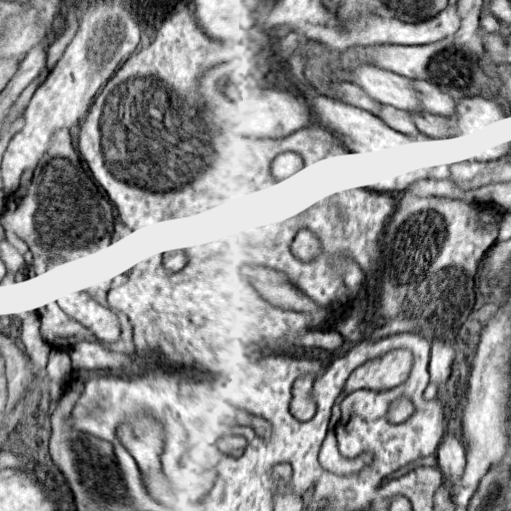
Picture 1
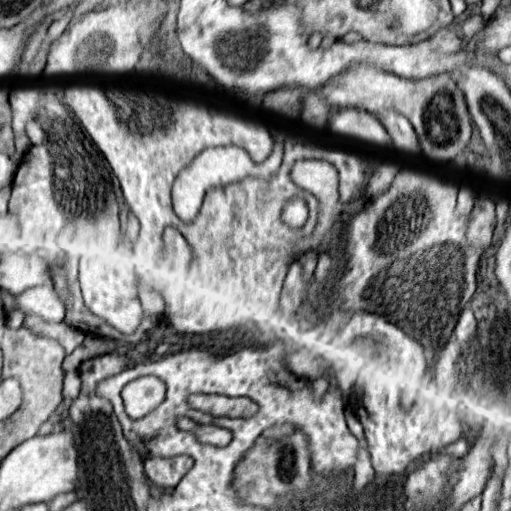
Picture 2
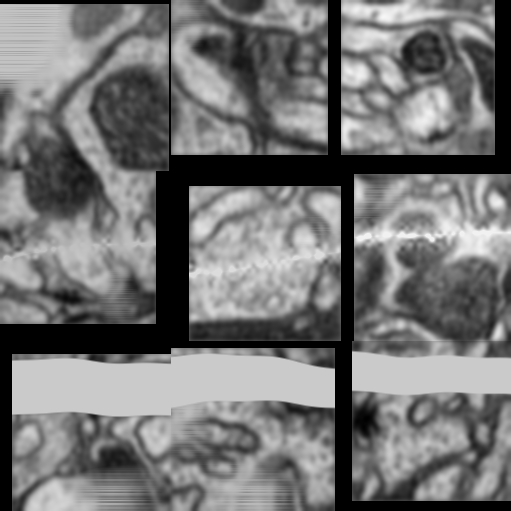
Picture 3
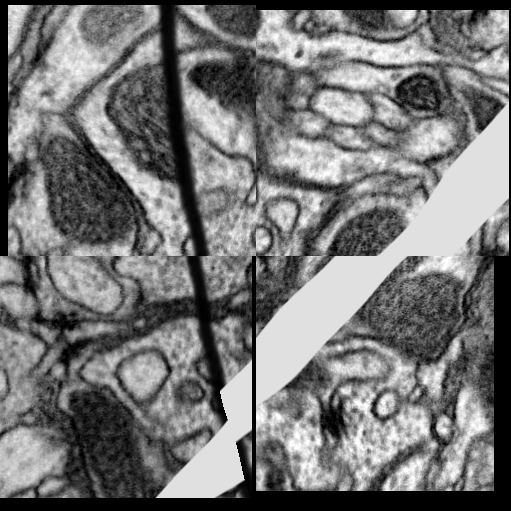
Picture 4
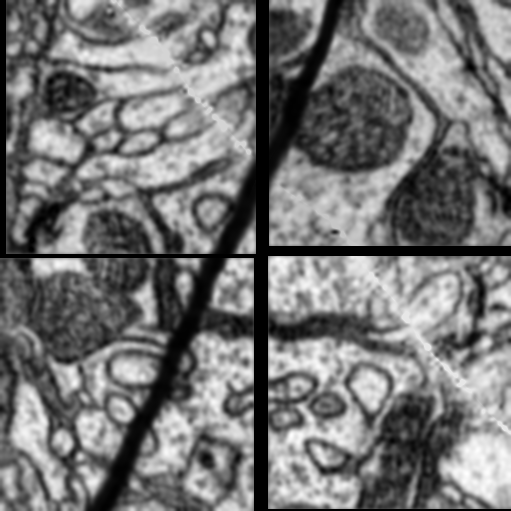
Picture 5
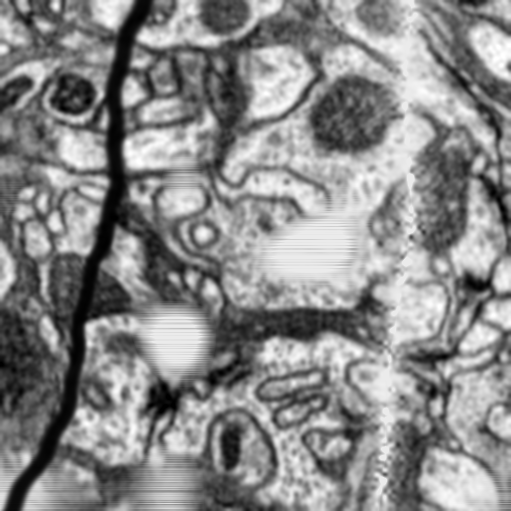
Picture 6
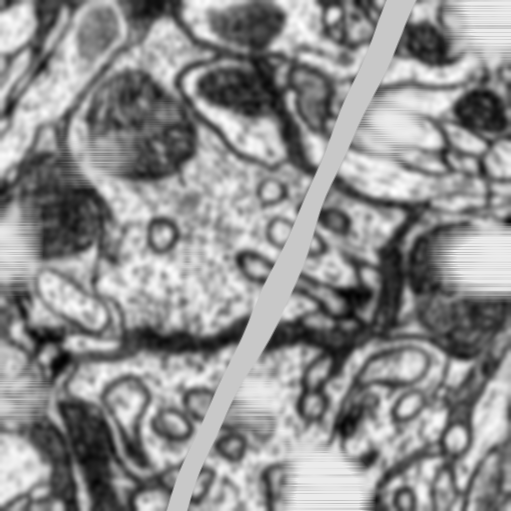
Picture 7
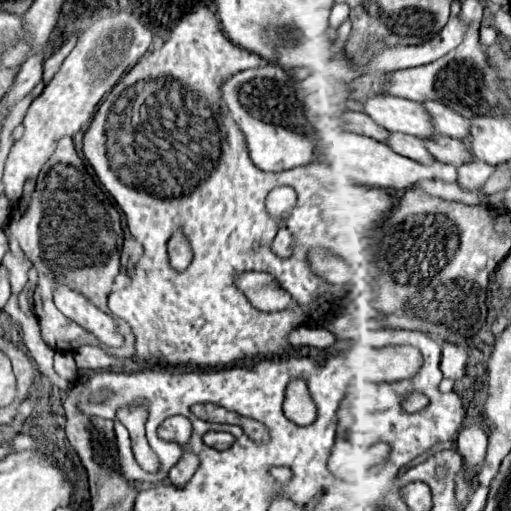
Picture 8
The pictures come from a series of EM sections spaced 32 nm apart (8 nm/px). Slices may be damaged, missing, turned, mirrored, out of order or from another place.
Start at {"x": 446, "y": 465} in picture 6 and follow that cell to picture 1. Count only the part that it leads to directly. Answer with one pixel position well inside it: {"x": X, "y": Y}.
{"x": 6, "y": 506}

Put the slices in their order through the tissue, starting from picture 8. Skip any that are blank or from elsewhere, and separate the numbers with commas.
8, 1, 7, 5, 4, 3, 2, 6

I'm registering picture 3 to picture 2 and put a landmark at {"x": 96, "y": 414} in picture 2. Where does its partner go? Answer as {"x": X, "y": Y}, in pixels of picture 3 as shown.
{"x": 116, "y": 453}

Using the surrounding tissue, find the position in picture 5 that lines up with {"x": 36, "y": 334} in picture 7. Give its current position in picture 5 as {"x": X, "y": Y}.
{"x": 464, "y": 344}

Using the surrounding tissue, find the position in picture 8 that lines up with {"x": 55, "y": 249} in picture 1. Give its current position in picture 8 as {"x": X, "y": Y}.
{"x": 60, "y": 266}

